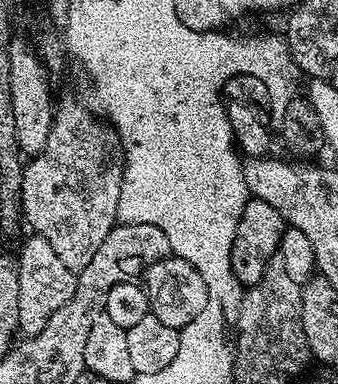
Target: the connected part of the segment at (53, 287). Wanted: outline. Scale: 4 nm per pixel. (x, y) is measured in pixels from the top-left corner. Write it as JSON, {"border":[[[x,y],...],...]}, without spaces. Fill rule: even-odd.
{"border":[[[34,234],[28,235],[28,237],[28,240],[23,244],[23,249],[17,252],[19,277],[21,278],[21,295],[17,302],[17,318],[19,319],[19,332],[24,337],[35,336],[41,330],[45,330],[49,318],[53,314],[57,314],[57,310],[61,310],[61,306],[65,306],[65,302],[69,302],[69,298],[73,298],[77,275],[73,270],[69,270],[69,266],[65,266],[65,262],[61,262],[61,258],[57,258],[53,246],[49,246],[49,242],[45,242],[45,238]]]}

